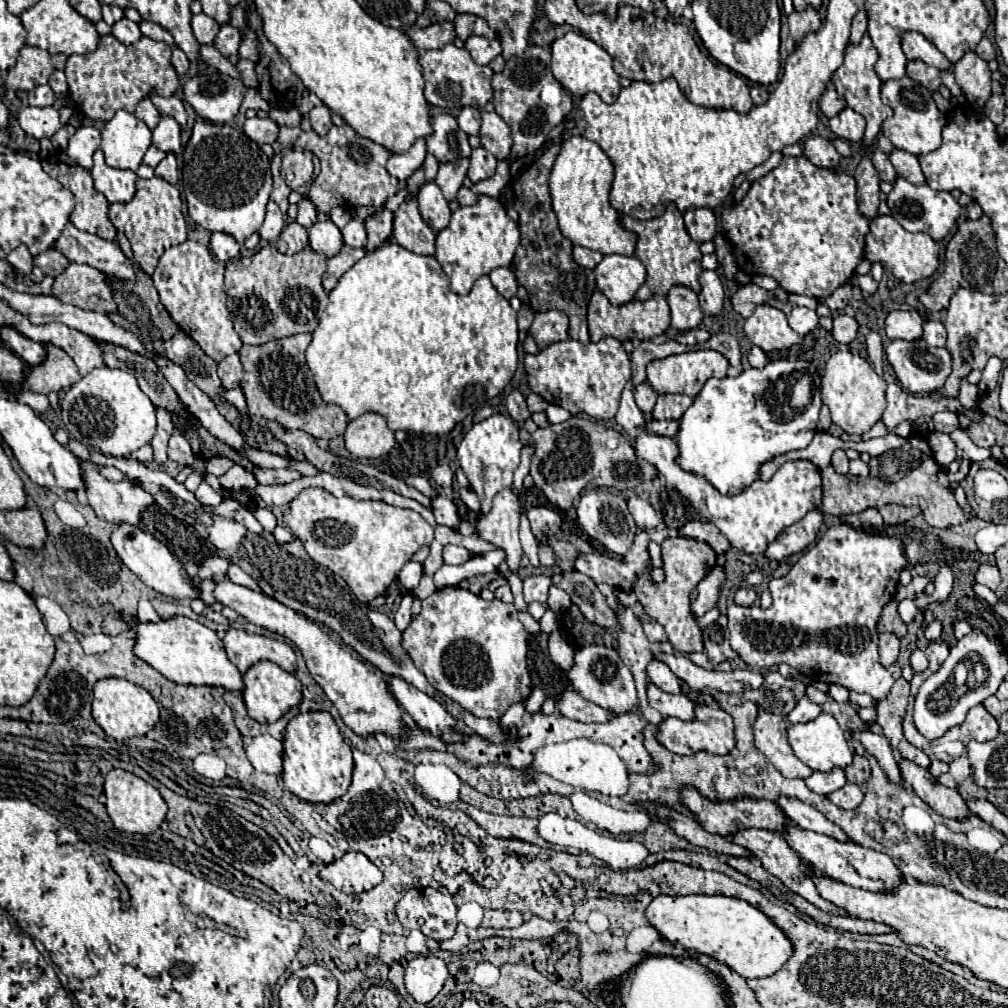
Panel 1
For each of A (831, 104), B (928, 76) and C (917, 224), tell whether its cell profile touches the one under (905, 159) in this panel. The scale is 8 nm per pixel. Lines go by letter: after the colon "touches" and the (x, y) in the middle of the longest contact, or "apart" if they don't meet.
A: apart
B: apart
C: touches (911, 181)

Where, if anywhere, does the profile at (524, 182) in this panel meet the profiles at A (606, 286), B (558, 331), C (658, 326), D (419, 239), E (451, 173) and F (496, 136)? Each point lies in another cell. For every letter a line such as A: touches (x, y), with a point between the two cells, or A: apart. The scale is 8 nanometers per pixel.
A: touches (594, 277)
B: touches (560, 311)
C: touches (586, 316)
D: apart
E: apart
F: apart

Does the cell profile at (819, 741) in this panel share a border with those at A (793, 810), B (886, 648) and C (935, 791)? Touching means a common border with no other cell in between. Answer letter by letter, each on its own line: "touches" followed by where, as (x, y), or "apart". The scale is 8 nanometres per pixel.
A: apart
B: apart
C: apart

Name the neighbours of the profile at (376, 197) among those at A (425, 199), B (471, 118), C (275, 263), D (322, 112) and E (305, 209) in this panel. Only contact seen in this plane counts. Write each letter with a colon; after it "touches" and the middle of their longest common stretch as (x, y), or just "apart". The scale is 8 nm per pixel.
A: apart
B: apart
C: apart
D: touches (321, 135)
E: touches (313, 204)

